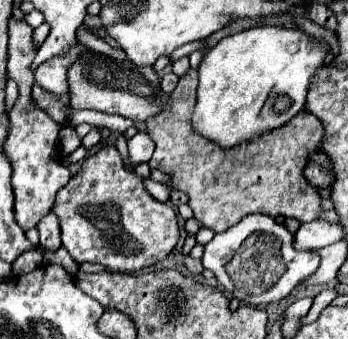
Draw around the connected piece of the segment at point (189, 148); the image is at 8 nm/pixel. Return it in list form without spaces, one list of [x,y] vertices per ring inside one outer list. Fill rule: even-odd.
[[[190,68],[184,76],[180,76],[174,92],[170,94],[172,104],[162,114],[158,114],[146,122],[146,132],[156,144],[156,150],[148,162],[150,168],[158,168],[158,170],[170,174],[172,186],[178,188],[180,192],[188,194],[188,198],[190,198],[188,206],[192,208],[194,218],[200,222],[200,226],[210,228],[214,232],[226,232],[230,226],[240,222],[240,218],[254,214],[254,212],[268,214],[274,218],[278,218],[278,216],[296,218],[300,222],[316,220],[322,212],[322,206],[320,206],[322,196],[320,196],[320,188],[312,186],[306,180],[304,168],[310,162],[310,156],[314,152],[320,152],[320,144],[324,140],[324,126],[320,124],[320,120],[312,112],[300,110],[300,114],[296,114],[284,126],[270,130],[268,134],[260,134],[252,142],[244,142],[242,146],[232,146],[230,150],[222,150],[212,140],[206,140],[204,136],[200,136],[192,130],[192,110],[196,104],[194,86],[196,84],[198,84],[196,70]]]

